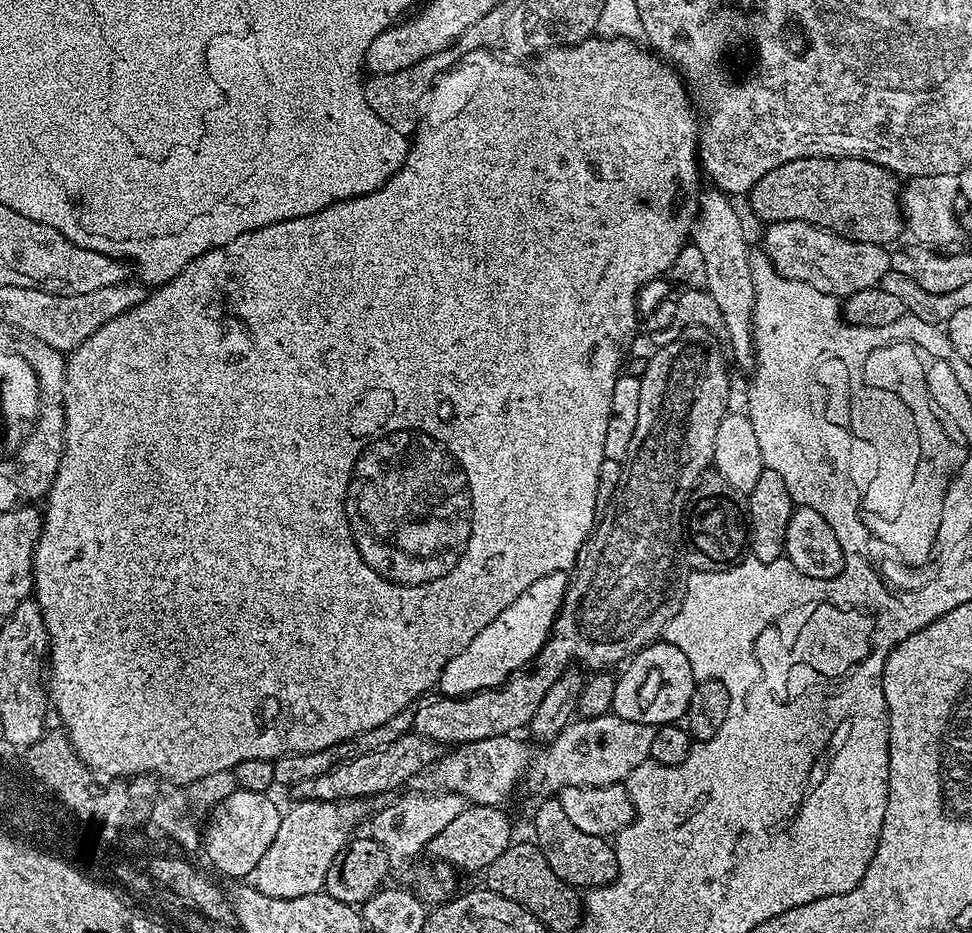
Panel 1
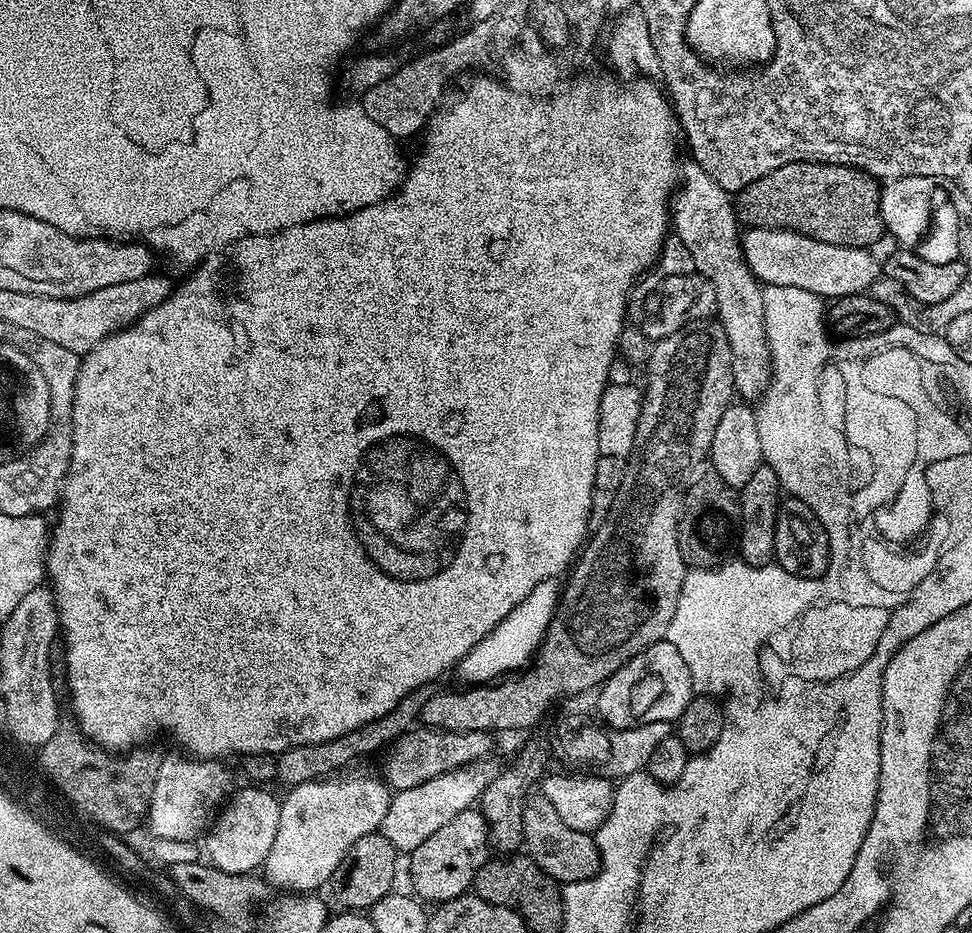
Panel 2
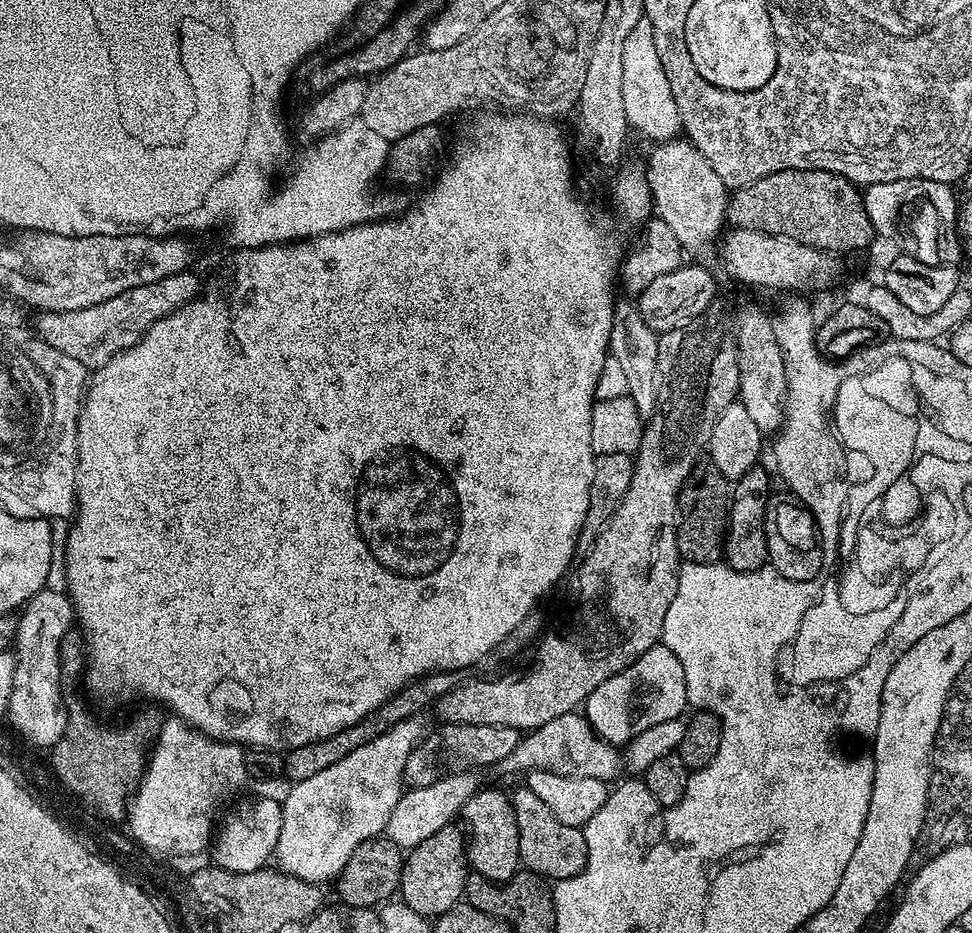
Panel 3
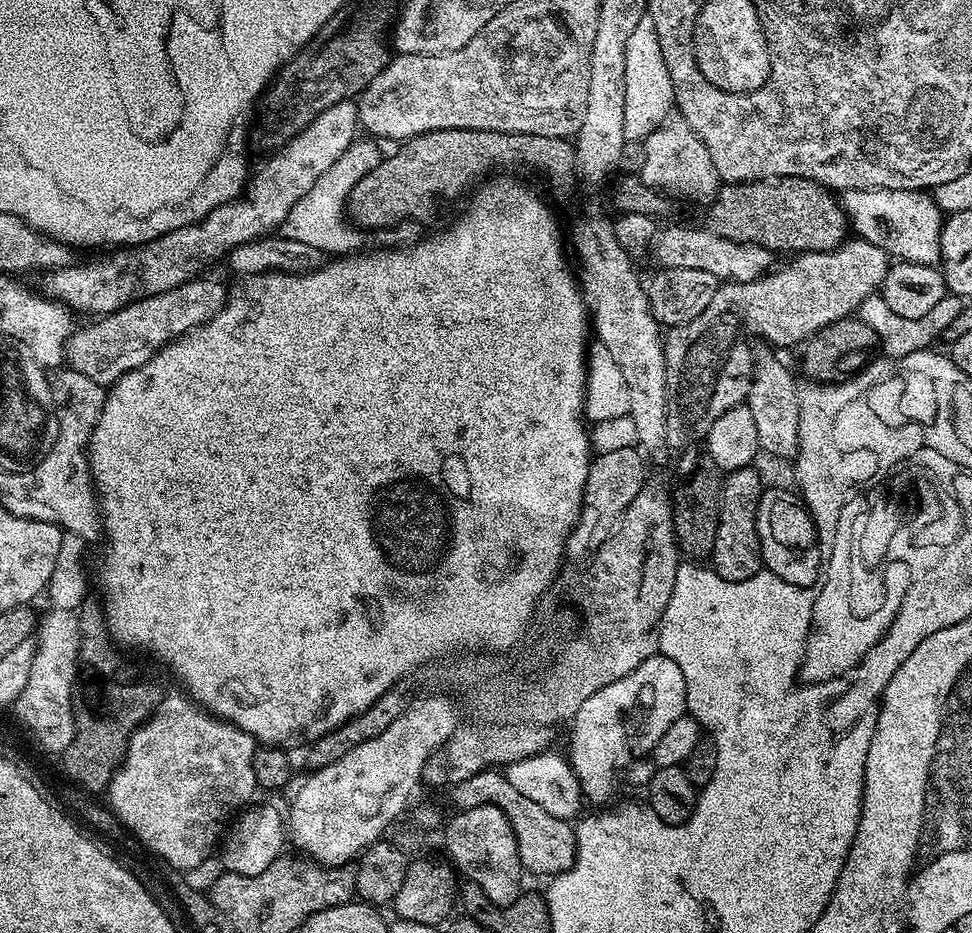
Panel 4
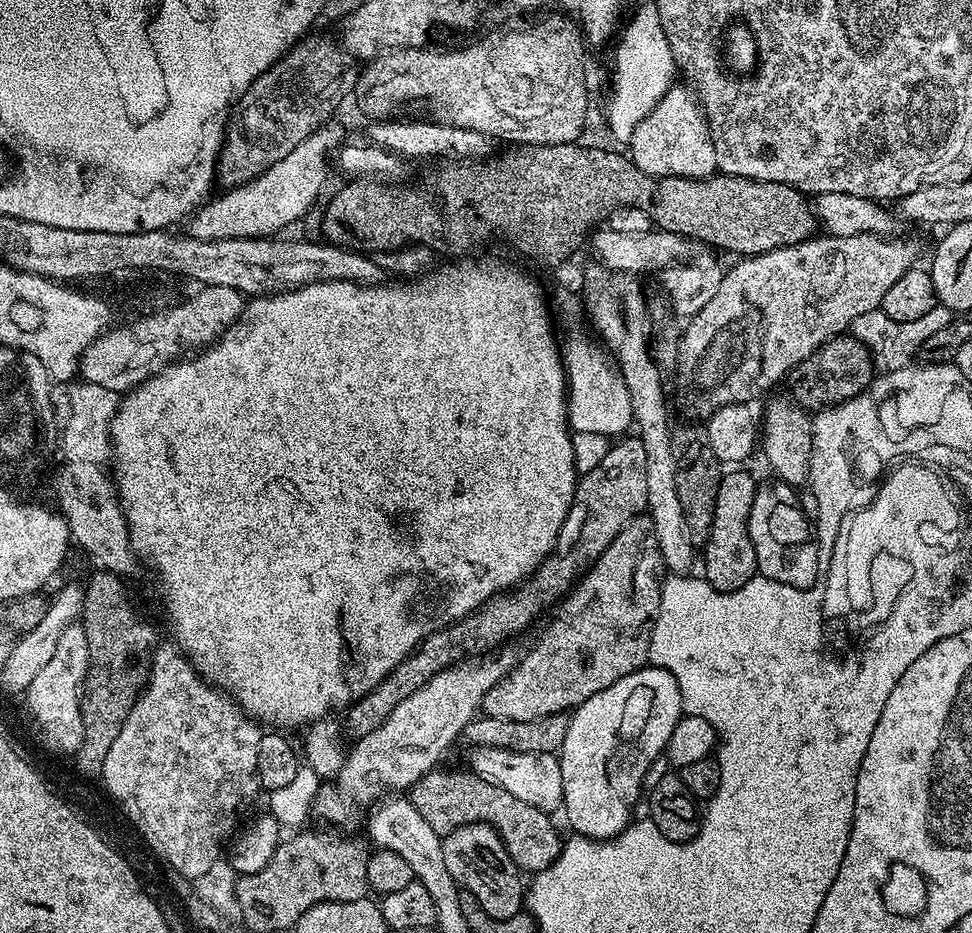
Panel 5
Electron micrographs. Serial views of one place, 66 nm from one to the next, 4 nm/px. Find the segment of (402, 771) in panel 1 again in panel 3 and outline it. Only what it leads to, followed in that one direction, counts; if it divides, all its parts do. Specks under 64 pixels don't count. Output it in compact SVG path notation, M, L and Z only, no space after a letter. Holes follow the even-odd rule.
M441 723L427 733L416 745L416 749L406 758L404 782L408 788L430 786L430 782L438 782L443 776L455 772L471 772L485 770L491 766L499 766L506 754L513 752L518 746L521 729L510 726L466 726L465 724Z

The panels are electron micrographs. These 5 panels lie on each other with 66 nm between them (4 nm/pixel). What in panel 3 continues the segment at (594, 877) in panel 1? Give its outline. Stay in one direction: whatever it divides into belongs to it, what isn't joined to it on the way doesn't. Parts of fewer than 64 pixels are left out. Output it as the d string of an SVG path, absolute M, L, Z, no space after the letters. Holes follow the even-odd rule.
M520 786L510 792L513 810L517 815L518 850L520 851L521 865L537 876L555 882L574 878L586 866L588 851L583 831L574 826L566 826L566 822L558 822L554 813L526 786Z

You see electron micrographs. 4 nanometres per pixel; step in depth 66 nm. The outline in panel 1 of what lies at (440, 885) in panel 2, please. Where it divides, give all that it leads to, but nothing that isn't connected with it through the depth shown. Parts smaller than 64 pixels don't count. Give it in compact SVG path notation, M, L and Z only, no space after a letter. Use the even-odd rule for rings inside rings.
M468 804L453 818L443 830L428 843L427 855L433 856L433 861L447 864L453 869L461 868L464 872L483 873L484 869L514 843L512 836L512 820L504 813L503 807L495 804Z

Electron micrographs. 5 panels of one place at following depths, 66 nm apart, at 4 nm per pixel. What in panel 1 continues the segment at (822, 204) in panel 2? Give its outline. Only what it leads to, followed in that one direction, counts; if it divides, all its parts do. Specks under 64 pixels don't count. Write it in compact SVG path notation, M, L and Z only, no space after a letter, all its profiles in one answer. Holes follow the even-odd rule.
M811 156L762 174L746 203L763 222L810 222L851 240L892 246L902 234L901 189L901 177L860 156Z

